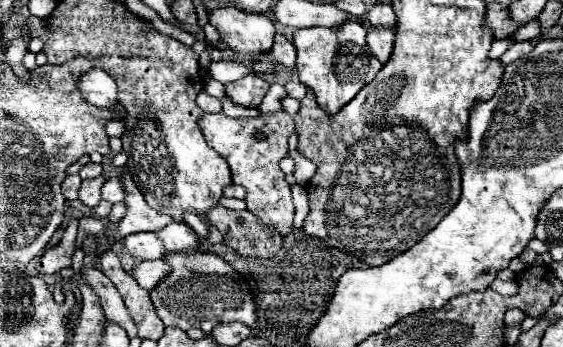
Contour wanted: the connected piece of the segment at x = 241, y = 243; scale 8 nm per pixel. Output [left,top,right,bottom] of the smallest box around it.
[206,203,282,259]

